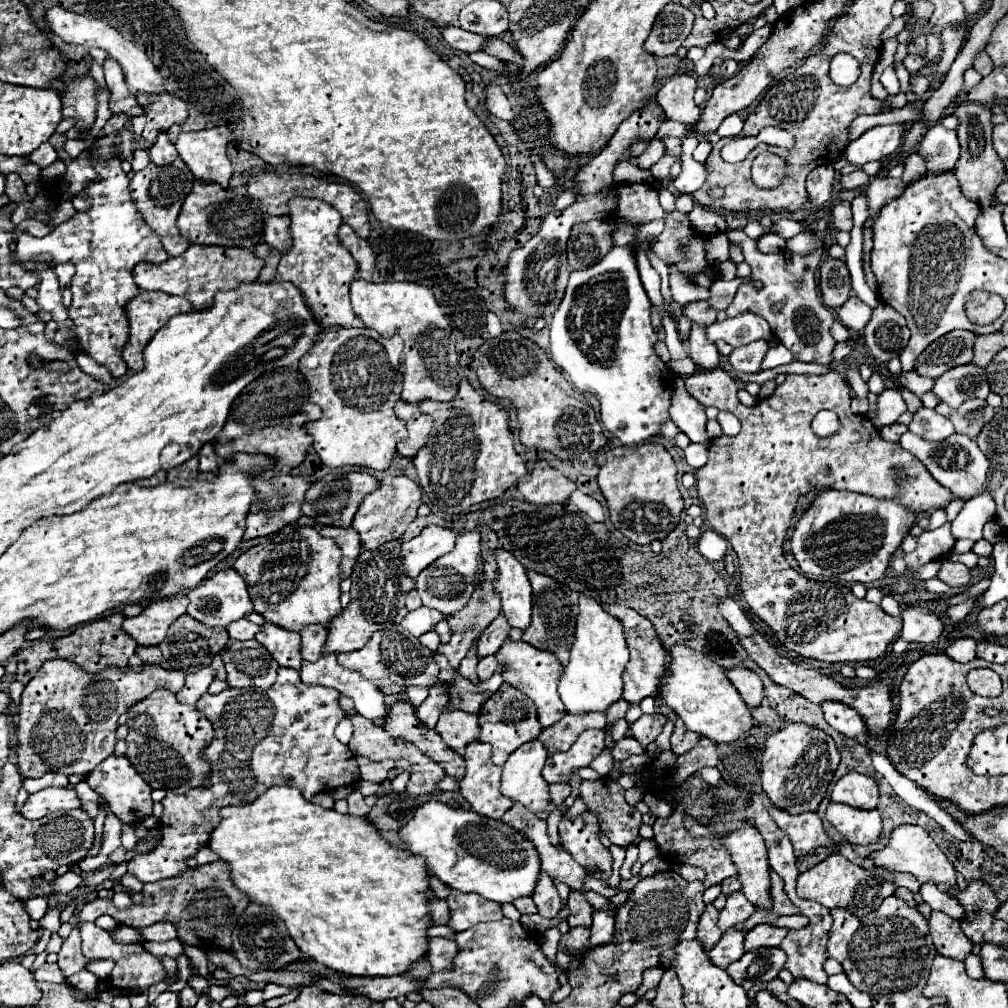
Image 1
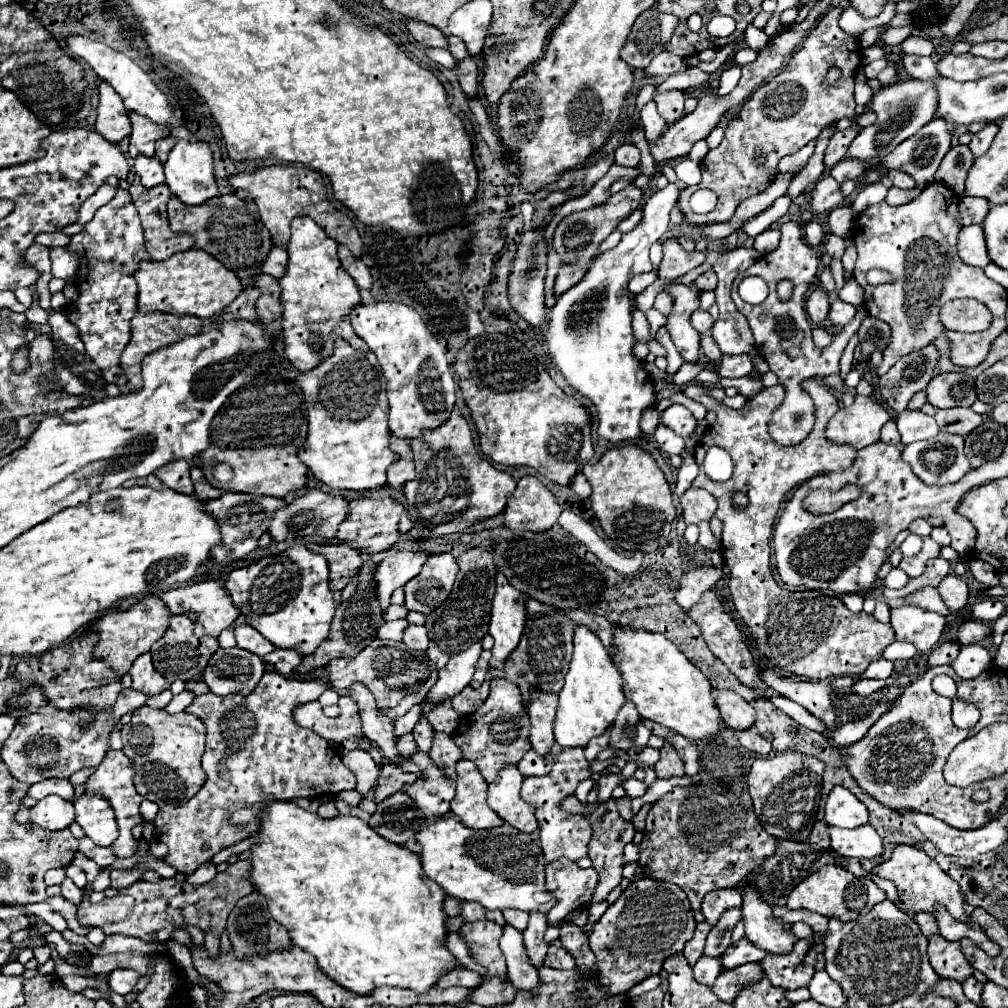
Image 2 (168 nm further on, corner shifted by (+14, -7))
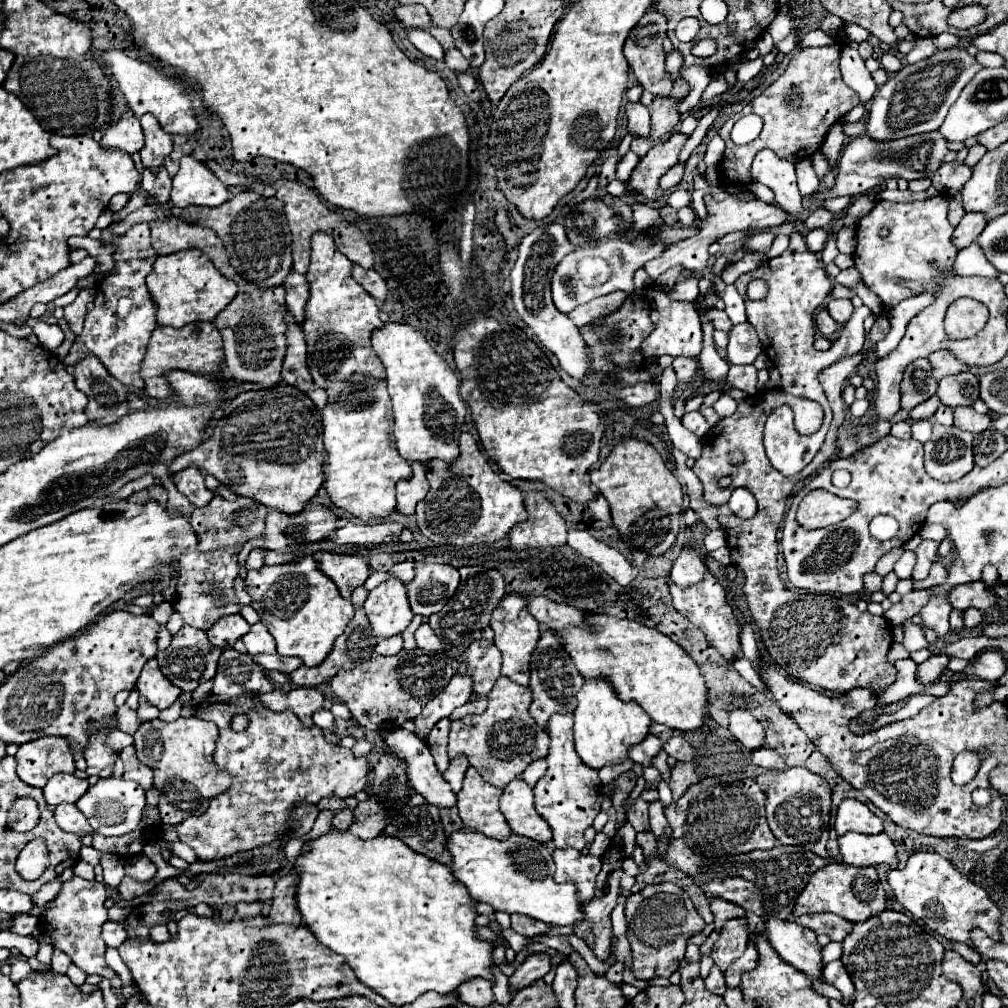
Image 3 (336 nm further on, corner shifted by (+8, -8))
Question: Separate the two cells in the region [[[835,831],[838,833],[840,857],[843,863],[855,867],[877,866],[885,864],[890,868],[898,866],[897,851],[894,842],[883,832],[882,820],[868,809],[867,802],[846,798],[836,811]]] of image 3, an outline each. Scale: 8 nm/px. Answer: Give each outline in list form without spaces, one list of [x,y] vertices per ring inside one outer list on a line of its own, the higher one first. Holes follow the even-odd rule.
[[[846,798],[836,811],[835,831],[838,836],[844,833],[863,833],[867,836],[883,832],[882,820],[868,809],[867,802]]]
[[[849,832],[838,837],[839,853],[843,863],[855,867],[885,864],[898,866],[894,842],[885,832],[869,835]]]

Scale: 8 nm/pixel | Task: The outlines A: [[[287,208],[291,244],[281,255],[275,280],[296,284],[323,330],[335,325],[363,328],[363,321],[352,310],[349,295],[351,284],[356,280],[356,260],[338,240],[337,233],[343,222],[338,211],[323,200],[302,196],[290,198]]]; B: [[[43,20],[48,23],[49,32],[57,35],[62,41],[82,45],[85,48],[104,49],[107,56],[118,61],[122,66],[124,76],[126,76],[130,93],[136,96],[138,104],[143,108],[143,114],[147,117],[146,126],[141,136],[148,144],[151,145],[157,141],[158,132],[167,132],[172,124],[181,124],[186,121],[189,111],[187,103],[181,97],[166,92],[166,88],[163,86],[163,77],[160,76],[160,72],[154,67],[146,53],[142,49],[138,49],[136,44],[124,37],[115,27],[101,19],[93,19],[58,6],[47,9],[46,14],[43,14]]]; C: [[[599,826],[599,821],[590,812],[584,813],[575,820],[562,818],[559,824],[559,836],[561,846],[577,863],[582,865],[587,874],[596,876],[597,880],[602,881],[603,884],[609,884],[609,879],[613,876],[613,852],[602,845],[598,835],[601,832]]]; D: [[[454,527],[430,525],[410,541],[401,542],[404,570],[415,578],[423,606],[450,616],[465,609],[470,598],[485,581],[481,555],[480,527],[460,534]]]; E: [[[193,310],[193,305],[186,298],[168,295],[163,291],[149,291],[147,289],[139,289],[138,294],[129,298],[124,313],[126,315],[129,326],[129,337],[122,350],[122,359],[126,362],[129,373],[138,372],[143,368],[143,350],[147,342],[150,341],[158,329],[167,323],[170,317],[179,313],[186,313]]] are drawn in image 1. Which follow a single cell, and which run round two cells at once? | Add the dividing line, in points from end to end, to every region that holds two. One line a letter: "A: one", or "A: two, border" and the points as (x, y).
A: one
B: two, border (165, 92), (138, 92), (134, 95)
C: one
D: two, border (459, 533), (455, 539), (454, 546), (448, 552), (430, 562), (415, 578)
E: one

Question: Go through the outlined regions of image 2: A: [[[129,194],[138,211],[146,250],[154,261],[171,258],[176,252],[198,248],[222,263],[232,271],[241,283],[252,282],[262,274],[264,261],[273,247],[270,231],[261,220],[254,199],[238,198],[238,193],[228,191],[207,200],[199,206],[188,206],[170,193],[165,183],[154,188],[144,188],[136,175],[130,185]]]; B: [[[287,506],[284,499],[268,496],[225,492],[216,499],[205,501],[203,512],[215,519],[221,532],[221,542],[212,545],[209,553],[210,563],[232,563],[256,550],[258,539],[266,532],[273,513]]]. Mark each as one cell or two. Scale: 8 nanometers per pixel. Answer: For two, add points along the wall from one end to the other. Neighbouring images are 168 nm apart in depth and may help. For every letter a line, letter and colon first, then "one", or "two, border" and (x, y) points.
A: two, border (172, 195), (166, 204), (168, 225), (174, 231), (189, 233), (194, 238), (195, 246)
B: one

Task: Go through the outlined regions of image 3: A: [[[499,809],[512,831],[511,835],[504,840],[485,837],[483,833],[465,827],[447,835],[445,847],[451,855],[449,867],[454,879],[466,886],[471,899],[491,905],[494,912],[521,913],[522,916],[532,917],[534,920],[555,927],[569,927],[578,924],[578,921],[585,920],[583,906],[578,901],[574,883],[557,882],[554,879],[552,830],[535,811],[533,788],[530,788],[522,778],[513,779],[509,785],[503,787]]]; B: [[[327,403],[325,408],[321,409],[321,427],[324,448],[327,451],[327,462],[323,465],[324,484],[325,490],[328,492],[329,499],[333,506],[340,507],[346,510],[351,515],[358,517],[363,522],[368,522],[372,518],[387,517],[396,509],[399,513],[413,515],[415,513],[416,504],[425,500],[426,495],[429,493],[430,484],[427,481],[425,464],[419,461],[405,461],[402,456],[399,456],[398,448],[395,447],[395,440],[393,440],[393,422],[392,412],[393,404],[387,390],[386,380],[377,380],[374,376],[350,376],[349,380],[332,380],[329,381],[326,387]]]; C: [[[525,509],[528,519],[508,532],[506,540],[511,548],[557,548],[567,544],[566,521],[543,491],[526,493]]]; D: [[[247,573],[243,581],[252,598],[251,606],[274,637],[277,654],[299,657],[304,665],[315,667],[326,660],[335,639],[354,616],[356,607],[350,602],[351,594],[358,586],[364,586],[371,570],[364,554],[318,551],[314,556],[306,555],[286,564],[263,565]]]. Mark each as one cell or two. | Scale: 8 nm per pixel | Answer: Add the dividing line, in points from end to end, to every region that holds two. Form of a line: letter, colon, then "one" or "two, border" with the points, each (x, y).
A: two, border (512, 832), (539, 841), (550, 840)
B: two, border (410, 462), (411, 475), (400, 479), (394, 486), (396, 508)
C: one
D: two, border (314, 556), (313, 559), (318, 567), (335, 584), (337, 591), (349, 600)

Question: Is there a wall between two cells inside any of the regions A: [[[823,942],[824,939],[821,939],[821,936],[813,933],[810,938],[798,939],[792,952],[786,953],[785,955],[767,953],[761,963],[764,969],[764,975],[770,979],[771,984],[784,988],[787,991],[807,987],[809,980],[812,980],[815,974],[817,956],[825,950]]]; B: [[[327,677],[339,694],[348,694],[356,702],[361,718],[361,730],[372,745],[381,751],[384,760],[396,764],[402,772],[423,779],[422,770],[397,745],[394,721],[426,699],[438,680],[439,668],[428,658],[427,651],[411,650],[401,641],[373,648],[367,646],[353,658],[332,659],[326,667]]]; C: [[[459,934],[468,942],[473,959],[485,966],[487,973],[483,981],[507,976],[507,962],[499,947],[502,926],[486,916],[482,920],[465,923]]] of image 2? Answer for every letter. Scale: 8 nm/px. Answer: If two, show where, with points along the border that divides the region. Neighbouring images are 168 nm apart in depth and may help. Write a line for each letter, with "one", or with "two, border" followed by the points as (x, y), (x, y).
A: one
B: two, border (347, 693), (355, 683), (360, 682), (372, 694), (377, 709), (382, 711), (393, 722)
C: one

